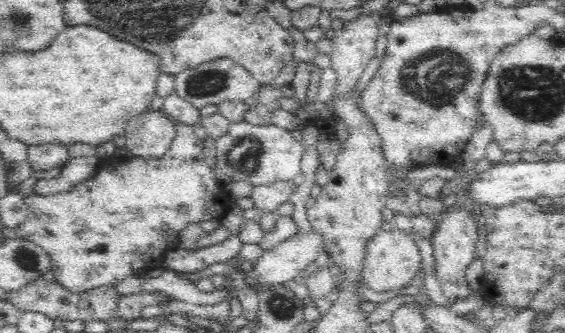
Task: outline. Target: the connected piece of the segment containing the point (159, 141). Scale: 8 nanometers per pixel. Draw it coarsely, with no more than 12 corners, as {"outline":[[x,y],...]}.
{"outline":[[161,110],[129,121],[124,147],[131,156],[160,158],[175,137]]}

